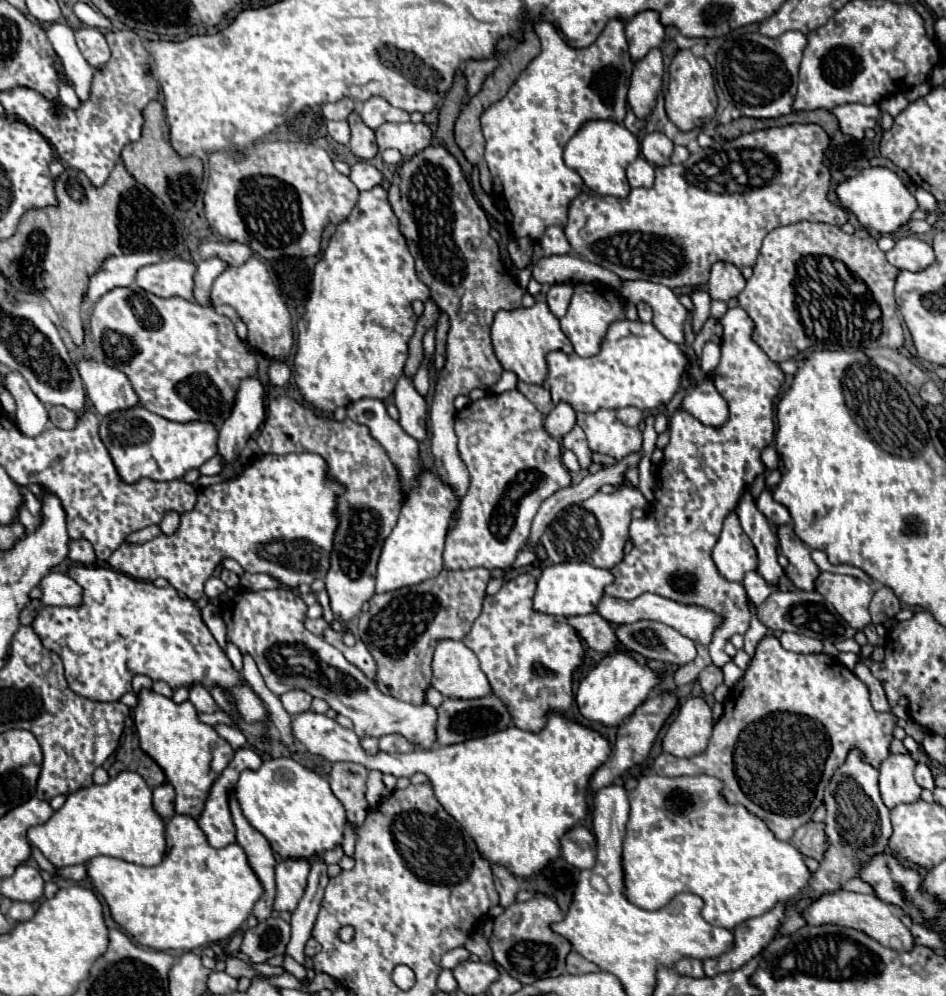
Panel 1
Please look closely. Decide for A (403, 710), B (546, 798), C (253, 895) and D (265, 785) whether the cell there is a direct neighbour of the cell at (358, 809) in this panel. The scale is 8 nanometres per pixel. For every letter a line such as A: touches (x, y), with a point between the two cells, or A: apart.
A: apart
B: touches (353, 762)
C: apart
D: touches (337, 798)

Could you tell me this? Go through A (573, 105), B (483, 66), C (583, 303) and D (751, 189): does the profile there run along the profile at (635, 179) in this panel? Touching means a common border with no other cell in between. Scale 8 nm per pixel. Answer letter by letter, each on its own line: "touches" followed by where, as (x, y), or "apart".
A: apart
B: apart
C: apart
D: touches (651, 185)

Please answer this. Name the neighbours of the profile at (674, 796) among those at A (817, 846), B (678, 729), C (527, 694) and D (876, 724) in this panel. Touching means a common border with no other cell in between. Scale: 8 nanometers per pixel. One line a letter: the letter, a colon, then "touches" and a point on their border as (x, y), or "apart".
A: touches (796, 848)
B: apart
C: apart
D: touches (726, 799)

